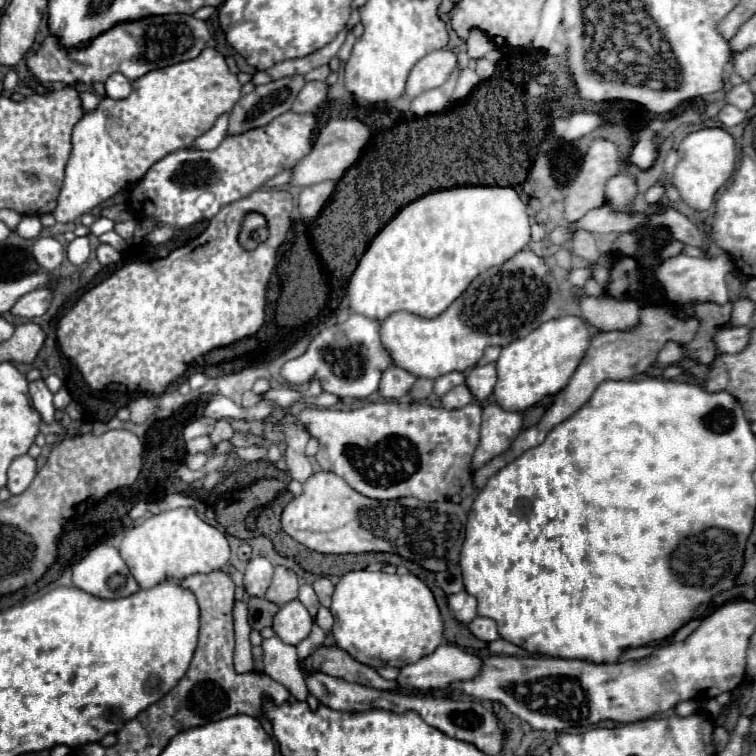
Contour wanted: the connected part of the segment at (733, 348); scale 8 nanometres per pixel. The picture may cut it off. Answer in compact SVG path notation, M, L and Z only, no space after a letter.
M749 327L719 329L715 333L715 347L719 353L739 353L749 343Z

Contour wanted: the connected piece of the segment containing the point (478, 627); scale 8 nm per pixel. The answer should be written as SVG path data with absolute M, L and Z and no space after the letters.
M475 617L471 623L469 623L469 629L475 637L483 639L483 641L495 641L499 639L499 633L497 633L497 623L489 617Z

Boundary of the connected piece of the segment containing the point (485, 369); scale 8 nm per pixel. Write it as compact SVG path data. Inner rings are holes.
M487 363L487 365L475 365L471 369L471 373L467 375L467 385L471 389L471 393L483 401L493 393L497 381L497 371L495 371L495 363Z

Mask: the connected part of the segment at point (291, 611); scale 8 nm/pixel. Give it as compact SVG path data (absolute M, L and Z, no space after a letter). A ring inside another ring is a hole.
M297 599L285 603L273 617L275 635L289 645L297 645L299 641L303 641L309 635L311 625L313 625L313 619Z

